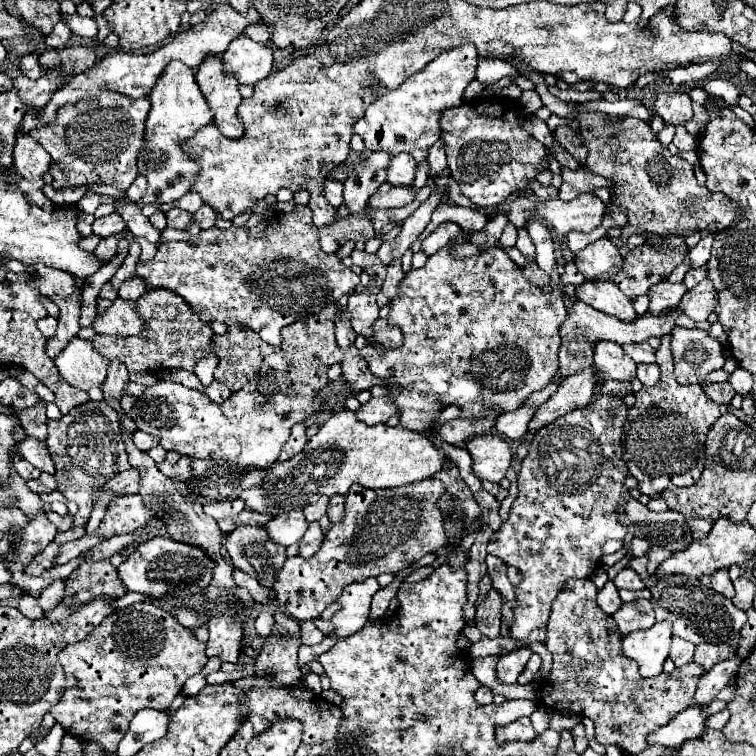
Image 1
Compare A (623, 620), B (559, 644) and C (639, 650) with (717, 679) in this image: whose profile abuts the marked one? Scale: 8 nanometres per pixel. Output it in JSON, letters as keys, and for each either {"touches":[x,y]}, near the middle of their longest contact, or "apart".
{"A":"apart","B":{"touches":[696,687]},"C":"apart"}

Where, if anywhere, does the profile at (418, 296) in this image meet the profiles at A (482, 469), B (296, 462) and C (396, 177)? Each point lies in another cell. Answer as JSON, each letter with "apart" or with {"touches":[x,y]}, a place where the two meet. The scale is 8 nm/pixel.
{"A":{"touches":[477,435]},"B":{"touches":[411,429]},"C":"apart"}

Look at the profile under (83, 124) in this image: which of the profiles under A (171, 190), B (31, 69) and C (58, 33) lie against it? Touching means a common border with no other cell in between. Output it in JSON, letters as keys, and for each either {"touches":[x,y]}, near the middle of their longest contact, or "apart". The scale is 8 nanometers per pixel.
{"A":{"touches":[144,133]},"B":"apart","C":"apart"}

